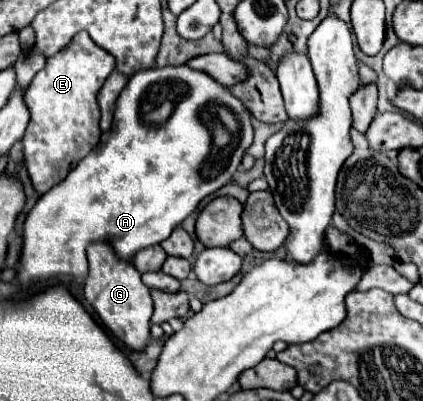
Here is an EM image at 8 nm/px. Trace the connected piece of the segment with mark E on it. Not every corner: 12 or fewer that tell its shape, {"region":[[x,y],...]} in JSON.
{"region":[[77,33],[23,91],[43,195],[101,139],[115,57]]}

